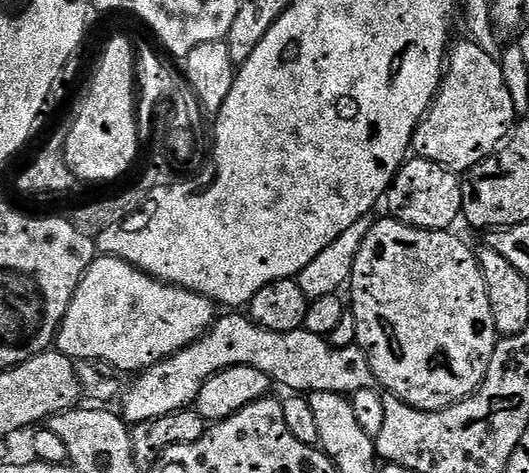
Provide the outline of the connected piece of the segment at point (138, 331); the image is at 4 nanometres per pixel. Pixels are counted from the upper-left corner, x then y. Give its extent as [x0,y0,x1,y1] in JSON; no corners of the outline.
[56,256,216,373]

